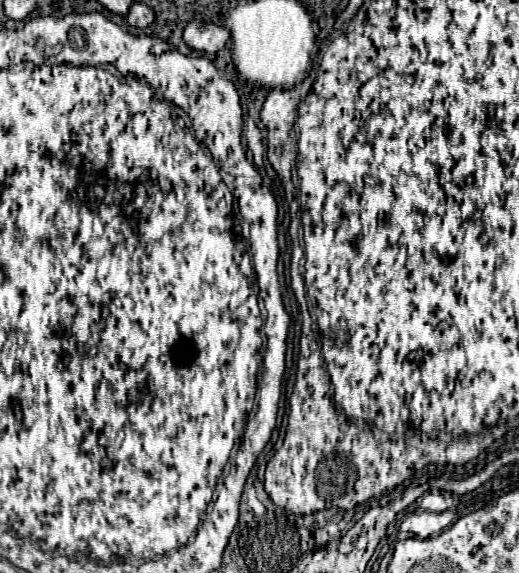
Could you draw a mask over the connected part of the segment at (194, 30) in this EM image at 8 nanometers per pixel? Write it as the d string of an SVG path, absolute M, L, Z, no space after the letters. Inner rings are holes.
M190 21L184 29L184 41L190 49L202 51L202 53L216 53L224 49L226 43L230 41L230 31L214 23Z

